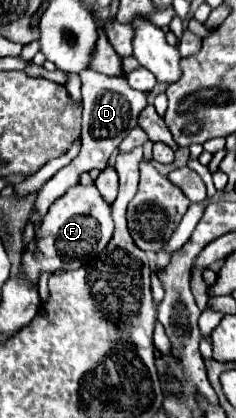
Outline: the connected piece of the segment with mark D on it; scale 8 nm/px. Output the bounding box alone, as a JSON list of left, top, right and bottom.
[34,70,146,216]

